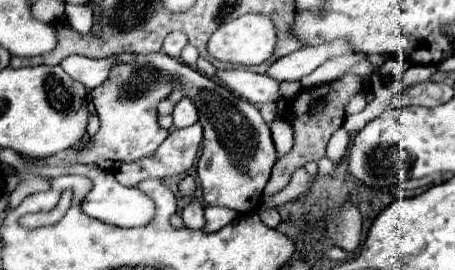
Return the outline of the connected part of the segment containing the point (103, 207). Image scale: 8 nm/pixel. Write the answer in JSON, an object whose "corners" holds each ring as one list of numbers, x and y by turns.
{"corners":[[76,164,69,167,52,167,48,165,32,168,32,171,38,175,49,177,57,177,64,174,84,174,94,182,94,188,88,192,88,196,82,202,82,210,92,216,92,218,100,218,106,224,114,224,118,228,134,228,134,226,146,226,154,220,156,214,156,206,154,200,150,200,146,194,142,194,142,190,138,188,126,188,122,184,116,182,114,174,98,168,98,166,90,166,90,164]]}

